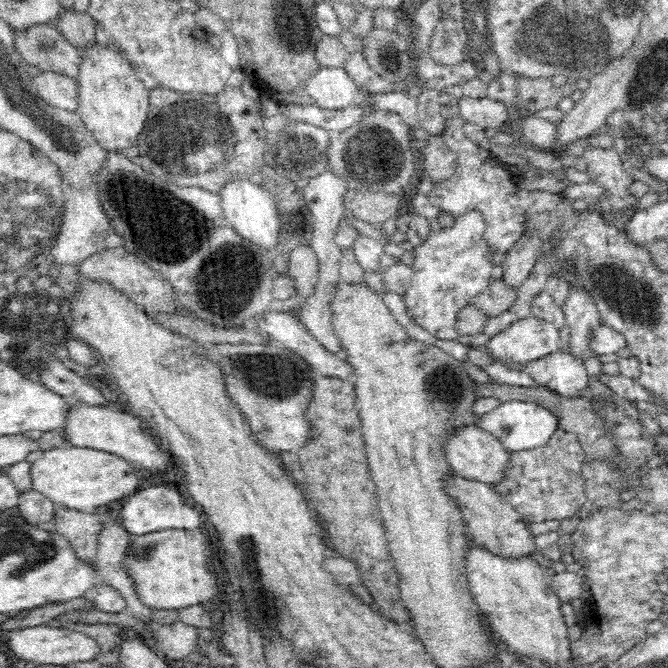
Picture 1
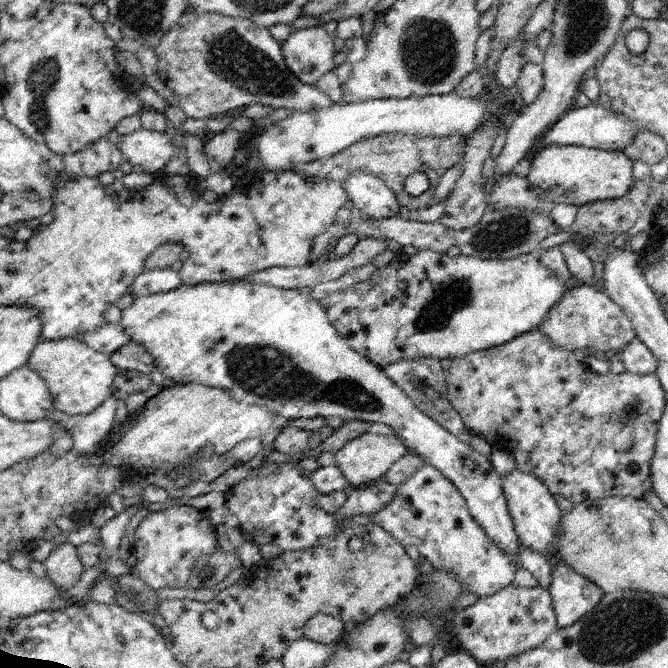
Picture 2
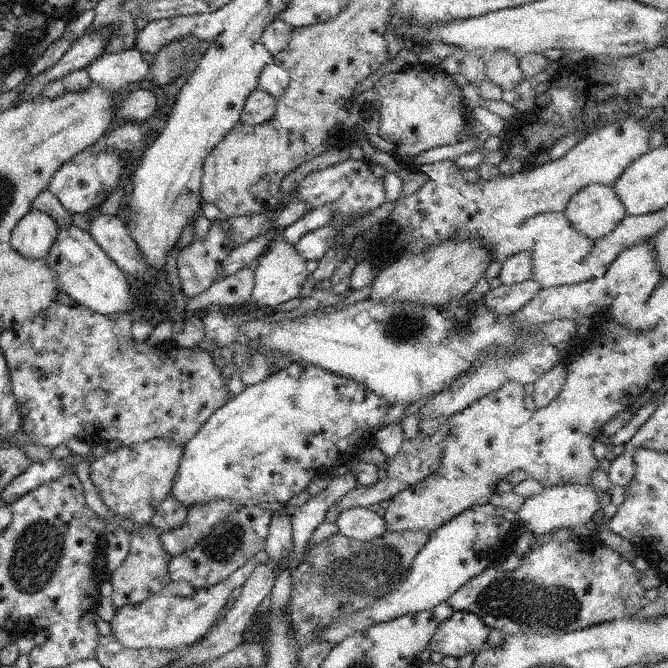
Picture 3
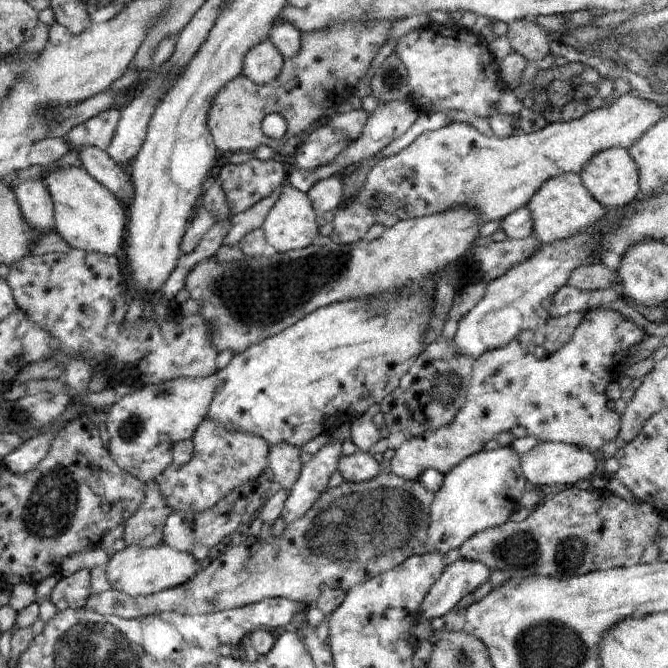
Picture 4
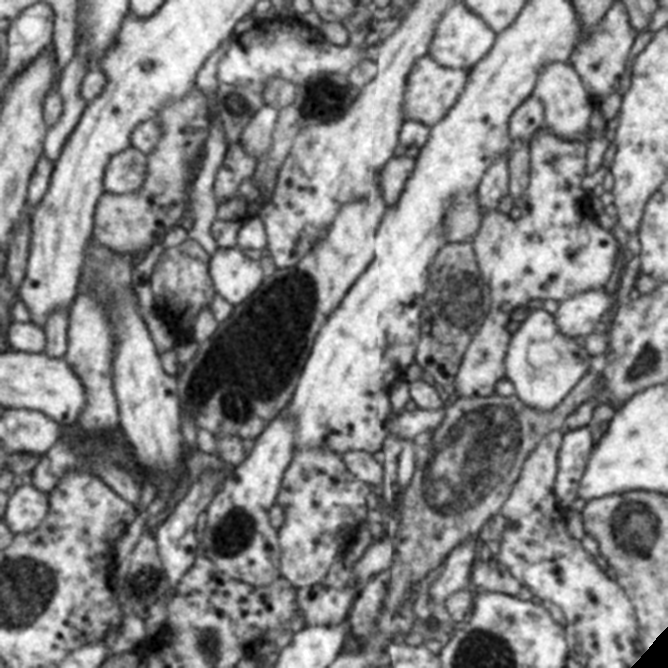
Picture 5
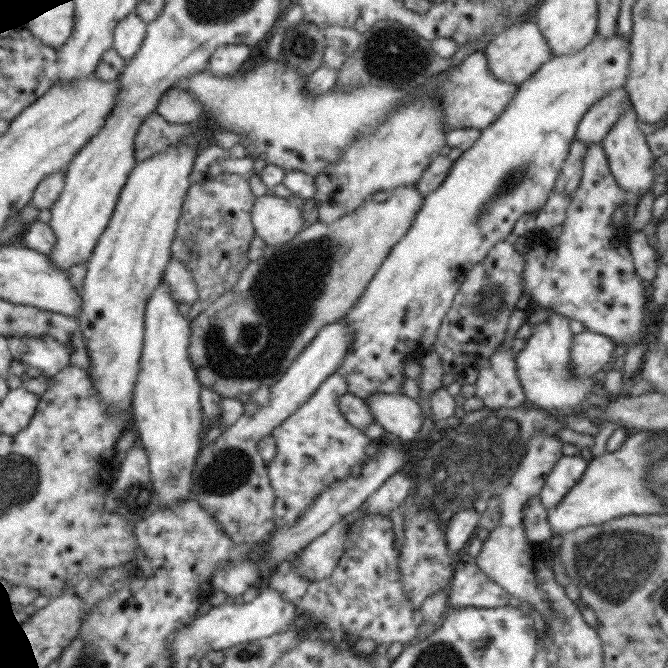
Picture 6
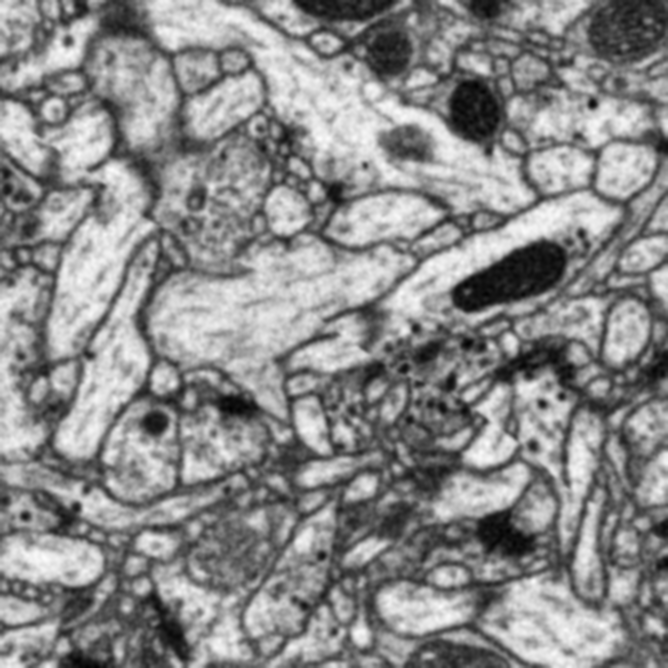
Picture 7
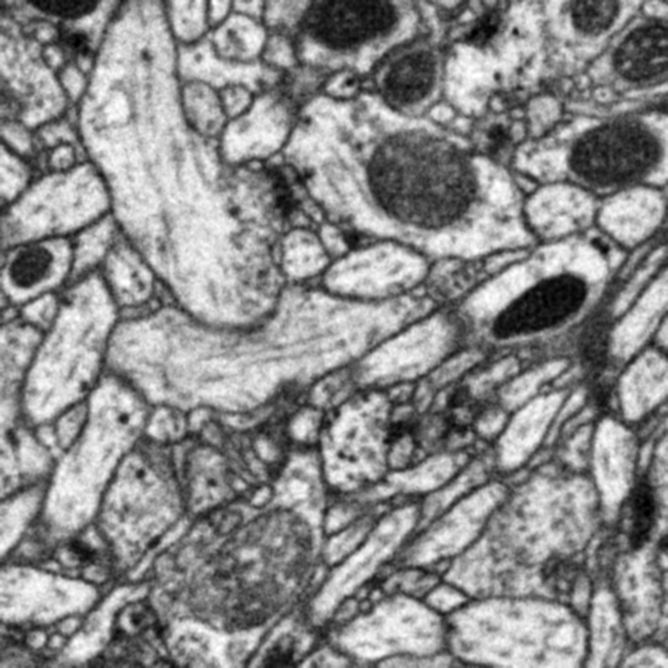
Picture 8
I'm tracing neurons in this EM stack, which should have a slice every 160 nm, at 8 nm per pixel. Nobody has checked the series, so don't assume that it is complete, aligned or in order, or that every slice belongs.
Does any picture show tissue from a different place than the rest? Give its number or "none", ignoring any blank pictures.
1

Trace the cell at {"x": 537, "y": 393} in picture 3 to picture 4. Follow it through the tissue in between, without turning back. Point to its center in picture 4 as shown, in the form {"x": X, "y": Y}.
{"x": 558, "y": 331}

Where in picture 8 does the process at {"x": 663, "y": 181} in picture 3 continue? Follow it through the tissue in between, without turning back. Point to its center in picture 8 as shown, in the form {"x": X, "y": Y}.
{"x": 632, "y": 216}

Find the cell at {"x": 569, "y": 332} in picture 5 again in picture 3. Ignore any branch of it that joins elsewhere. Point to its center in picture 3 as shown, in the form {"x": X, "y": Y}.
{"x": 567, "y": 508}

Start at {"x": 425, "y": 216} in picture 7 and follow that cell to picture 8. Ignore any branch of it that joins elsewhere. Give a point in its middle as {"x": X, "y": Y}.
{"x": 387, "y": 269}

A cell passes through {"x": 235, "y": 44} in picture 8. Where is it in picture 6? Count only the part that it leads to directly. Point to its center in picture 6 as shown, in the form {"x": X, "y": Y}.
{"x": 130, "y": 33}

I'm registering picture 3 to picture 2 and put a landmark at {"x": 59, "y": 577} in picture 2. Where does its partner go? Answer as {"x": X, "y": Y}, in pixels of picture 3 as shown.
{"x": 508, "y": 48}

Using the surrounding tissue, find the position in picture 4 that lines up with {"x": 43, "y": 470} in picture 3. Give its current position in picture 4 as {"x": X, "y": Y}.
{"x": 50, "y": 419}

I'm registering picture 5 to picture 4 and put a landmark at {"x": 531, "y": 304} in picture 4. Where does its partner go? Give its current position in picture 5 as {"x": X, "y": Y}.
{"x": 477, "y": 184}

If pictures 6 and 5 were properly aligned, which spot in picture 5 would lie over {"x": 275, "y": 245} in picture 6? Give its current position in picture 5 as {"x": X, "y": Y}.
{"x": 244, "y": 300}

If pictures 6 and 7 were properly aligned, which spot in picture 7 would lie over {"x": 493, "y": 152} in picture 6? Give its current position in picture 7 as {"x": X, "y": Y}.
{"x": 506, "y": 243}

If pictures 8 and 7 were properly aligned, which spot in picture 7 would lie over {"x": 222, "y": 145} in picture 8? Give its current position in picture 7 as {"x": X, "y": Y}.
{"x": 212, "y": 99}

